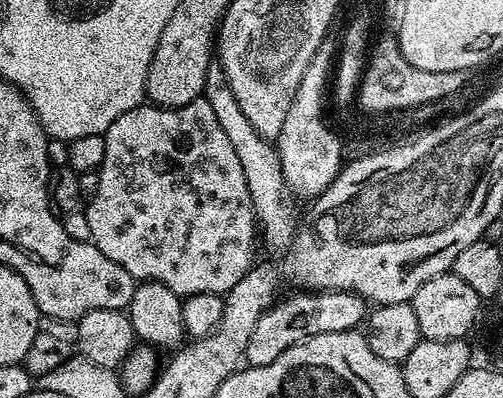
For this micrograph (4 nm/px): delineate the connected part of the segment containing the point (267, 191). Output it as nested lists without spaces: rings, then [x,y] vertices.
[[[212,62],[208,66],[204,98],[208,106],[212,106],[216,118],[220,118],[220,126],[224,126],[224,134],[228,134],[228,142],[232,142],[232,150],[236,150],[236,158],[240,158],[240,166],[244,166],[244,182],[248,182],[248,190],[254,203],[254,214],[260,225],[261,239],[263,236],[272,247],[278,248],[277,250],[289,248],[290,243],[294,241],[294,233],[300,227],[300,216],[298,220],[298,208],[293,204],[295,201],[292,199],[292,193],[284,182],[277,147],[262,137],[248,122],[248,118],[244,118],[228,86],[226,71],[221,63]]]

